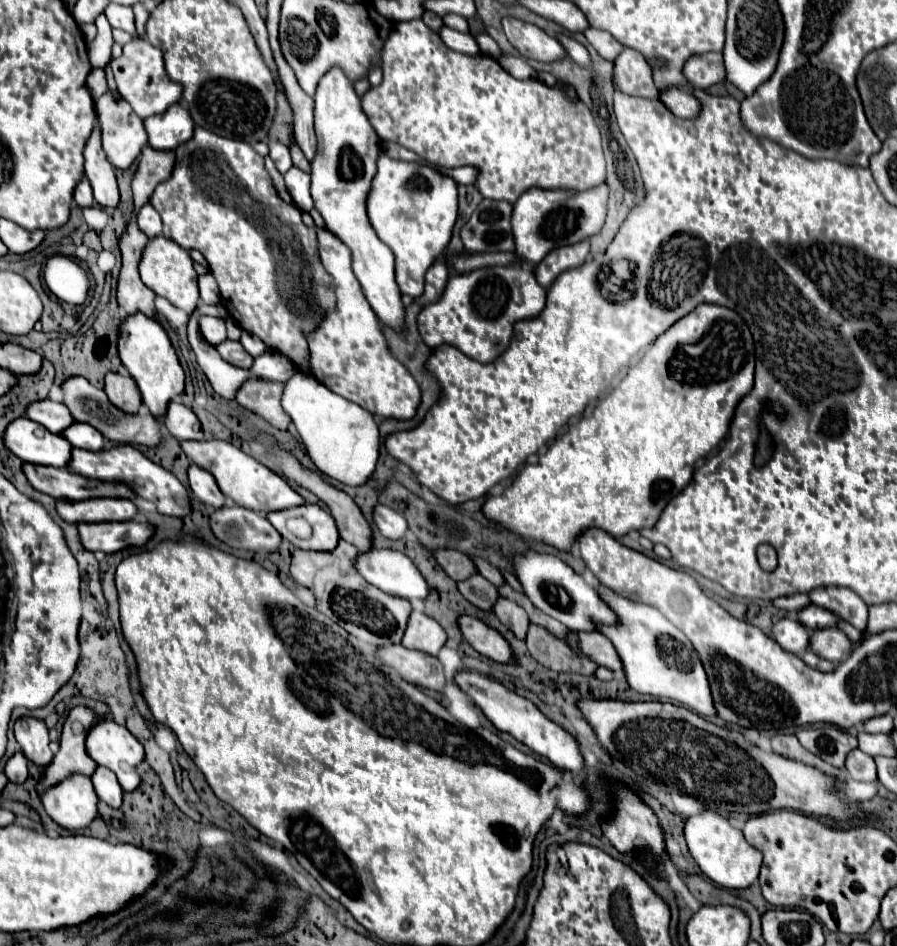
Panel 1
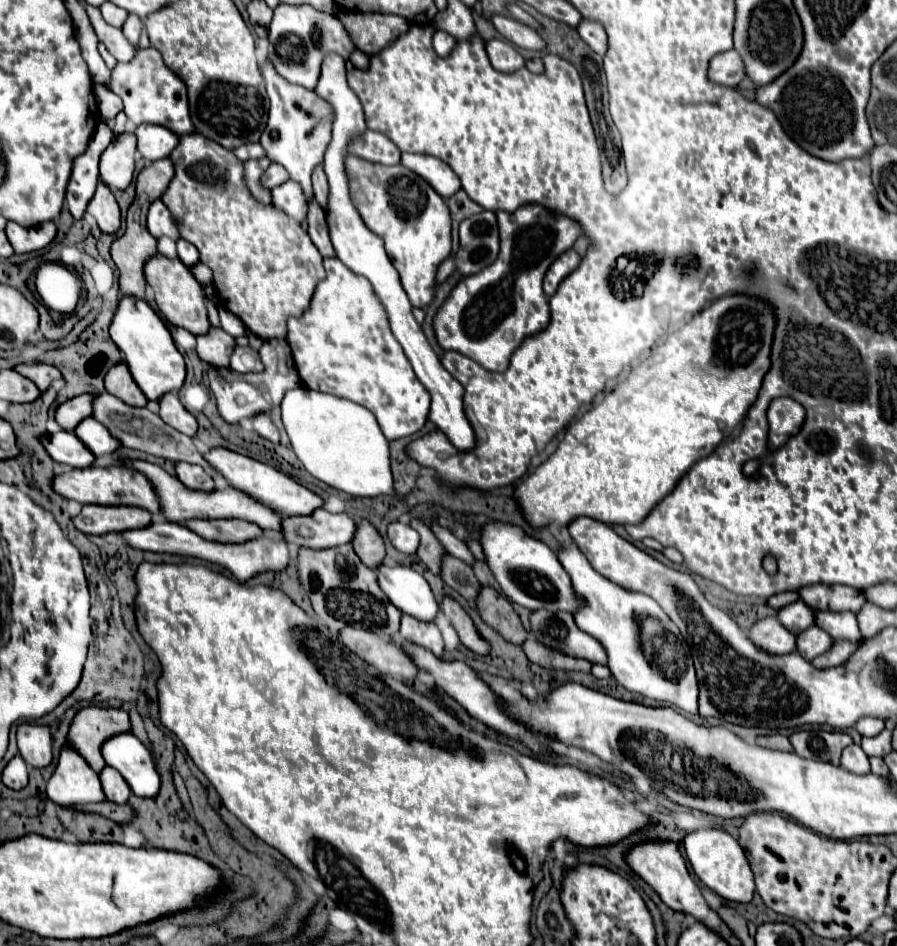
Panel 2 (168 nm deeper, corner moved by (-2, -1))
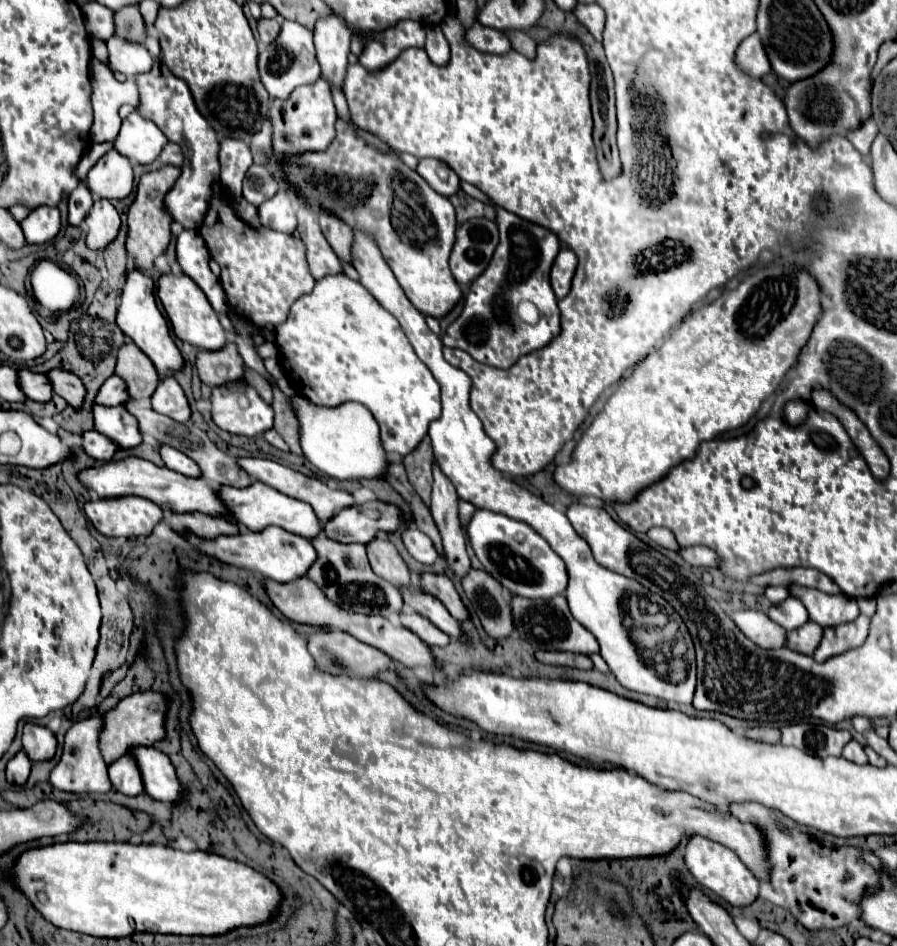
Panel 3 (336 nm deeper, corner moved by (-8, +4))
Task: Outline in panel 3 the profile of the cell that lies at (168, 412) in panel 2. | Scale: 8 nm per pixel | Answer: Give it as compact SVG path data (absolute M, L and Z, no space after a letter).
M169 375L163 377L155 389L155 393L151 395L151 405L157 413L171 417L173 421L179 423L187 423L191 417L191 409L187 403L187 397L181 389L181 385Z

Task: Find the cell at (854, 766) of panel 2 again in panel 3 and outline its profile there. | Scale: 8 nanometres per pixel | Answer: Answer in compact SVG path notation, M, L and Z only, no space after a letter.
M849 741L849 743L845 745L843 757L845 757L847 761L857 763L857 765L865 765L865 763L867 763L867 755L865 755L863 747L861 747L857 741Z

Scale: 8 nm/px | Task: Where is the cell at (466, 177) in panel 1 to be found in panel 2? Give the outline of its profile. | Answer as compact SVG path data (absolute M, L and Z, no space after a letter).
M401 154L401 164L425 178L443 198L453 196L461 188L459 178L439 158L431 158L429 154Z

